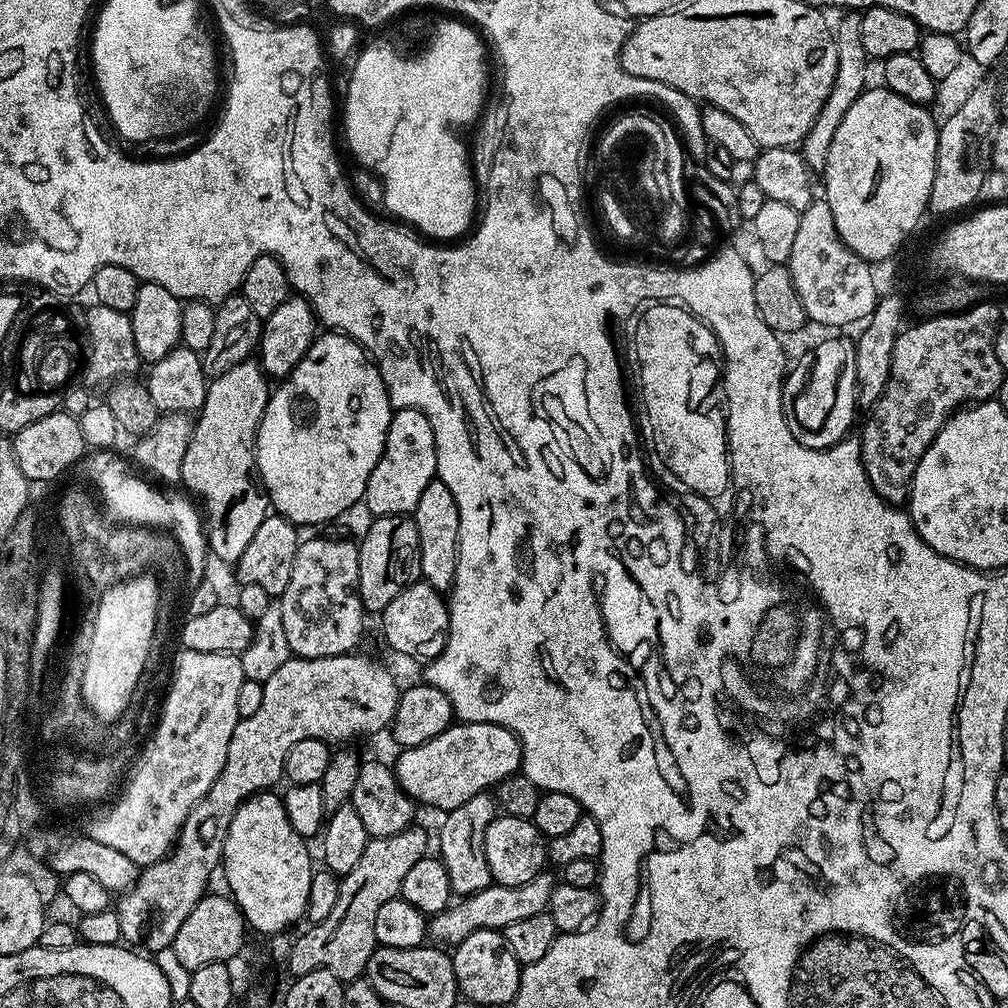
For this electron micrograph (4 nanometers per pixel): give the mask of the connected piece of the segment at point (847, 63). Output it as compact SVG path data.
M848 10L841 16L844 17L834 24L836 49L838 50L838 70L834 74L834 86L830 90L818 118L814 118L814 126L810 126L810 130L804 135L802 141L804 160L816 174L823 173L826 158L830 154L830 142L834 142L834 130L838 130L838 126L842 126L842 118L846 114L846 110L850 110L850 106L854 106L854 102L858 102L858 98L870 84L868 81L870 58L862 46L861 13L856 10Z

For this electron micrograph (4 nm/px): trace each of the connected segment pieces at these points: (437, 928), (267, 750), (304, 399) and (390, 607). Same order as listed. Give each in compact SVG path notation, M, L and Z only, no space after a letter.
M542 871L522 886L502 886L494 882L486 890L478 890L473 896L463 897L456 902L460 904L453 903L446 911L428 920L428 936L437 945L455 946L483 928L502 930L514 922L545 911L552 903L552 892L558 883L557 877L552 877L550 872Z
M356 655L309 660L290 658L282 666L278 666L278 670L274 670L268 680L263 681L262 702L258 705L258 710L250 714L250 718L241 719L238 726L234 726L234 734L230 734L230 750L226 750L226 766L222 774L218 774L208 793L190 810L186 822L180 827L180 834L172 851L158 862L141 867L136 883L119 897L120 905L115 905L114 911L122 926L122 937L129 945L149 948L144 950L152 954L172 947L178 934L178 926L186 922L190 910L194 910L196 903L209 891L208 879L221 863L228 827L238 806L258 792L277 787L275 784L284 776L284 763L286 754L290 754L290 746L302 742L302 738L333 742L332 740L352 740L355 736L372 736L383 728L385 731L391 725L394 710L400 701L401 689L396 688L395 678L378 661Z
M325 331L317 335L316 340L306 350L302 362L294 366L291 376L285 376L275 385L274 391L268 397L268 409L262 414L260 433L256 436L256 463L260 483L264 485L269 501L274 505L275 511L284 516L291 524L303 526L303 524L320 524L323 520L332 520L339 512L344 512L348 504L357 503L358 498L363 497L364 482L370 478L372 466L378 462L382 441L386 438L388 429L388 417L390 405L388 402L388 387L385 386L380 369L376 367L375 360L368 355L357 340L351 340L342 332Z
M423 578L415 580L394 602L385 606L384 611L379 613L378 620L384 627L384 640L400 656L409 656L412 660L424 660L431 662L442 654L442 650L448 641L448 627L450 618L448 617L448 600L434 586L430 586Z

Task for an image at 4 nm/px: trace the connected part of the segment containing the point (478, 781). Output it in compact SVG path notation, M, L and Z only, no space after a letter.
M454 722L442 734L430 738L430 742L422 742L422 746L405 748L399 753L401 756L394 763L396 780L402 790L417 805L429 804L432 808L441 808L441 813L453 812L462 802L470 802L470 798L487 793L495 789L506 778L517 775L521 771L520 739L510 729L503 728L490 722Z

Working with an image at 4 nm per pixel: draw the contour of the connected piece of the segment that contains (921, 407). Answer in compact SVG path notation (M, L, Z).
M983 302L964 312L921 319L914 323L916 325L913 328L905 327L897 338L893 348L889 382L880 400L870 409L872 417L865 422L864 433L859 433L858 436L860 460L864 463L868 480L887 504L900 506L907 501L914 470L922 454L926 454L926 450L931 448L934 438L953 411L981 400L993 399L996 391L1002 386L1006 373L1002 370L1002 366L998 366L998 357L994 354L994 338L997 328L1002 323L1002 317L994 304Z

